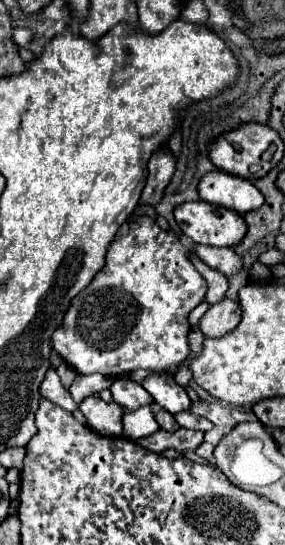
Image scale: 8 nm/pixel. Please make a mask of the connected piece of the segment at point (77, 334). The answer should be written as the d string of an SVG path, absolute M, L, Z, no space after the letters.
M142 216L128 224L128 234L114 240L106 252L104 268L92 282L72 300L62 324L52 334L54 350L78 374L102 374L108 378L130 376L138 368L164 370L180 364L190 356L190 322L188 314L206 296L206 280L188 260L188 250L174 232L164 232L150 216Z

